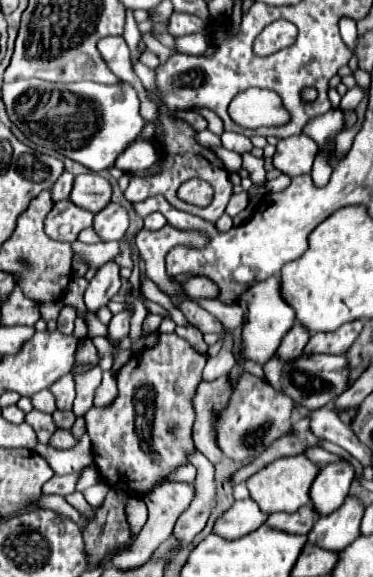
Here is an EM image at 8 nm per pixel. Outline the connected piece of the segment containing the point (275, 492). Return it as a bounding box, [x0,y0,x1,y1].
[246,455,320,513]

